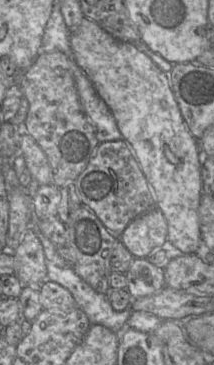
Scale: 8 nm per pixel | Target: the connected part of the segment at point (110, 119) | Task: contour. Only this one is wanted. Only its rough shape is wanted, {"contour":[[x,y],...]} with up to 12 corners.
{"contour":[[75,63],[74,79],[99,143],[123,140],[109,107]]}

